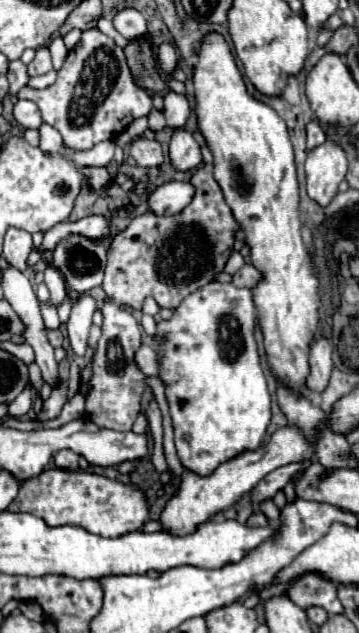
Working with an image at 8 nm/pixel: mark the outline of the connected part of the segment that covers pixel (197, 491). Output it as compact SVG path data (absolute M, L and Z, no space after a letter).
M159 376L149 378L149 386L153 388L155 400L161 408L163 414L163 428L165 428L165 438L163 438L163 446L165 446L165 458L169 464L169 470L179 478L179 490L177 494L167 502L165 510L161 512L161 526L165 532L173 534L173 536L187 536L193 534L201 524L205 524L209 518L213 518L213 514L219 514L227 508L231 508L241 496L249 494L261 478L265 478L271 470L291 464L291 462L305 462L313 458L313 446L301 436L301 432L297 432L297 428L293 426L285 426L281 430L277 430L271 436L271 442L267 446L261 446L259 450L253 452L243 452L239 456L235 456L233 460L223 462L211 476L199 476L195 472L189 472L181 466L179 456L175 452L175 444L173 444L173 426L171 426L171 416L169 416L169 404L167 404L167 396L165 396L165 386L161 384Z

